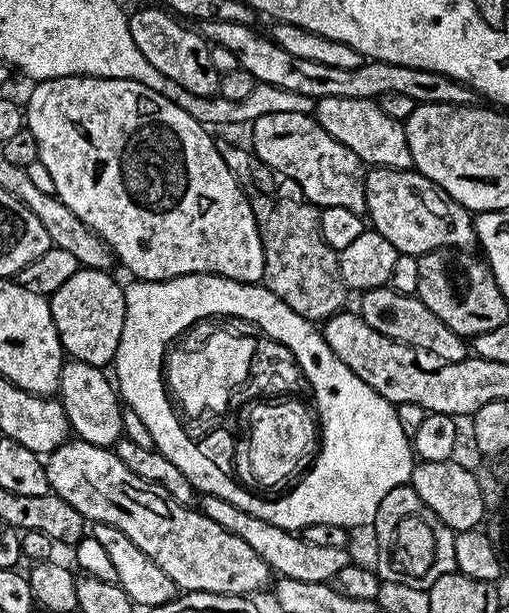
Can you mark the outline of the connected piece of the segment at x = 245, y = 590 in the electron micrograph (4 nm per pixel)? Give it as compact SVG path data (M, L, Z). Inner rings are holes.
M67 440L60 448L56 448L44 462L48 484L51 491L59 494L87 523L112 524L140 548L140 552L147 554L168 576L172 576L179 591L189 592L216 592L217 594L240 594L251 596L258 591L265 591L272 582L272 571L240 536L232 536L216 520L208 520L208 516L202 514L201 509L182 506L164 488L160 488L155 482L144 480L136 476L136 472L130 471L120 460L120 456L113 449L96 444L88 444L81 440Z

